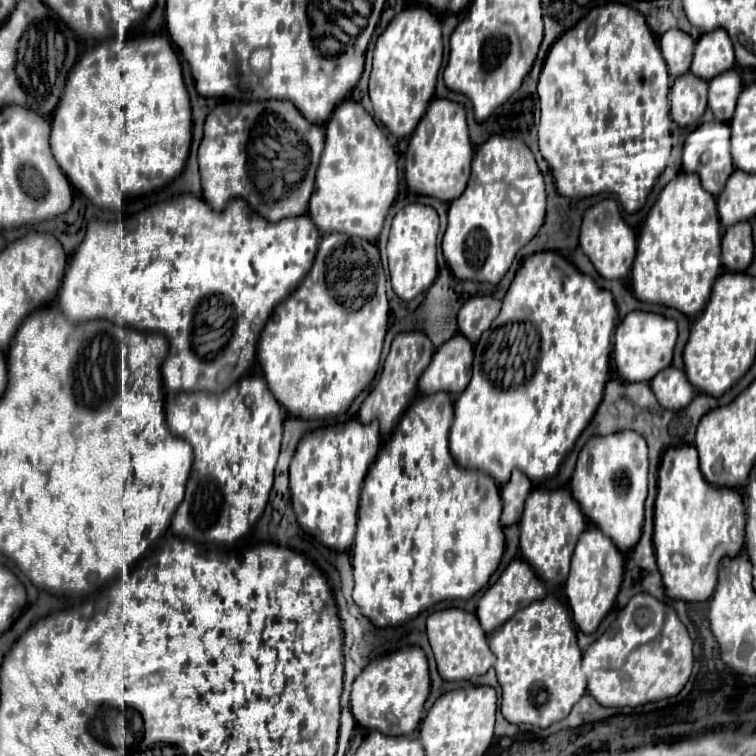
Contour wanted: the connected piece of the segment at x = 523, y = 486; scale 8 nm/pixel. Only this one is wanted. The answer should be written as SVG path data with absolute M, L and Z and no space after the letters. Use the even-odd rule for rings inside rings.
M512 471L510 481L500 489L502 493L502 525L514 525L520 521L524 511L526 495L530 493L532 483L522 471Z

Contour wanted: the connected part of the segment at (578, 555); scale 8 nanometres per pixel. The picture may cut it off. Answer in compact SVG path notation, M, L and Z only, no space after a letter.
M588 527L574 549L570 575L566 581L566 595L572 609L572 619L584 633L594 633L606 613L614 607L616 595L620 591L620 583L624 577L624 557L618 553L616 545L606 539L596 527Z

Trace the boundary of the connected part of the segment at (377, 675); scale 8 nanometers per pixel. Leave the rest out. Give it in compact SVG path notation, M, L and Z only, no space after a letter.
M412 645L368 663L352 685L350 707L354 719L366 729L376 729L384 735L412 735L422 719L422 707L428 693L428 659L420 647Z

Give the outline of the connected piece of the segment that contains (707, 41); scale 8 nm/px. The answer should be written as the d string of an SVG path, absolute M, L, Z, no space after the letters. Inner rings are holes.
M716 29L710 33L704 33L694 51L692 67L690 71L700 79L712 79L728 69L734 67L734 49L732 41L728 39L728 33L724 29Z

